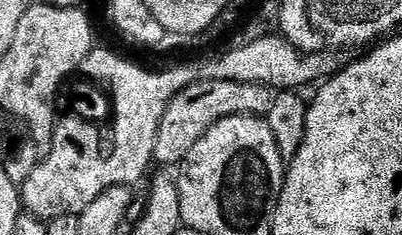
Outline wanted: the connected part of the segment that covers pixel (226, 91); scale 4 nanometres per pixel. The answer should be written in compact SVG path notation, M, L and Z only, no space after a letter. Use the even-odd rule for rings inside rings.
M200 81L188 85L168 105L164 117L160 121L160 129L156 133L154 146L154 163L181 164L188 157L188 153L204 137L212 125L224 121L233 115L256 115L265 117L268 109L272 109L272 101L276 92L273 87L256 85L255 83L241 83L240 81Z

